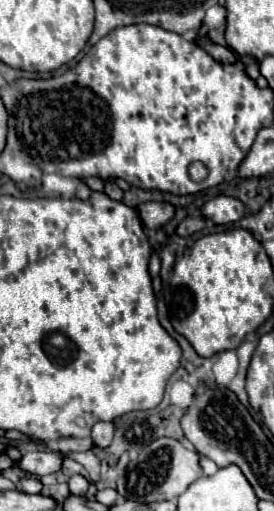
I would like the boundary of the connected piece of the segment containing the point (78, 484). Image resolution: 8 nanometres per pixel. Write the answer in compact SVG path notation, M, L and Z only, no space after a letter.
M72 475L70 481L68 481L68 487L70 487L70 493L72 493L72 495L86 495L90 483L88 483L86 477L82 477L82 475Z

